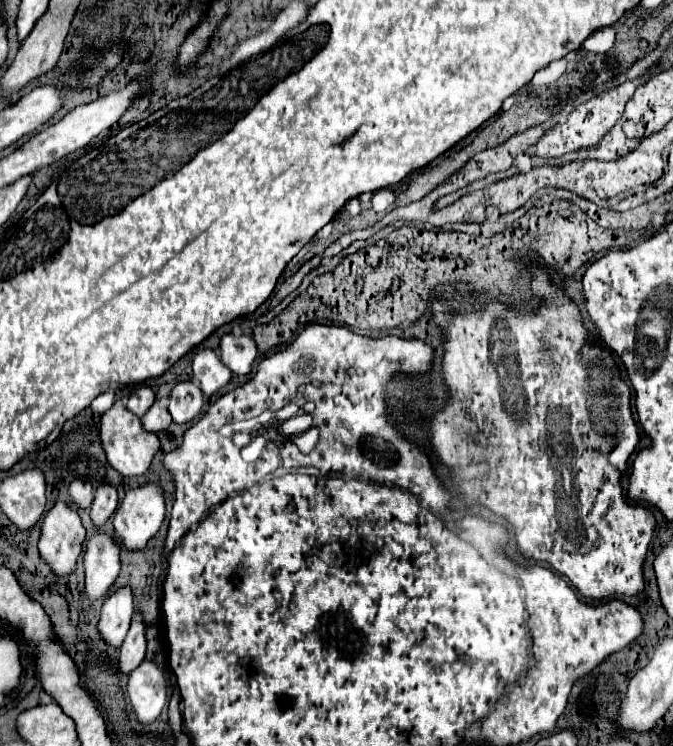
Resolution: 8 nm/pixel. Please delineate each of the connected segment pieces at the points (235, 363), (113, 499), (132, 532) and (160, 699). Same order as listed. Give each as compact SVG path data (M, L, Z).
M223 335L221 337L221 361L235 373L235 375L247 375L253 369L253 361L257 359L257 345L253 337L241 335Z
M103 483L97 491L95 491L95 499L91 505L91 519L97 527L101 527L117 509L117 489L109 483Z
M145 483L125 493L123 503L115 511L115 537L123 547L143 549L159 531L165 519L165 489L157 483Z
M145 659L133 673L127 683L131 707L137 713L141 723L151 723L159 717L165 699L167 699L167 679L155 665L155 661Z

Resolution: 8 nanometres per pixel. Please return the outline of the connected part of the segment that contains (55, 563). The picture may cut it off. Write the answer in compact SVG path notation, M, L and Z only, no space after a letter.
M55 501L41 525L41 559L55 571L55 575L65 577L75 569L83 541L85 527L81 525L77 509L69 507L65 501Z

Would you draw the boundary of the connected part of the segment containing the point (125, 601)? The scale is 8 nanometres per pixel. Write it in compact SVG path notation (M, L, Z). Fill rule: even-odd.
M129 585L113 591L105 599L97 629L109 645L121 647L133 613L135 613L135 605L133 605L133 591Z

